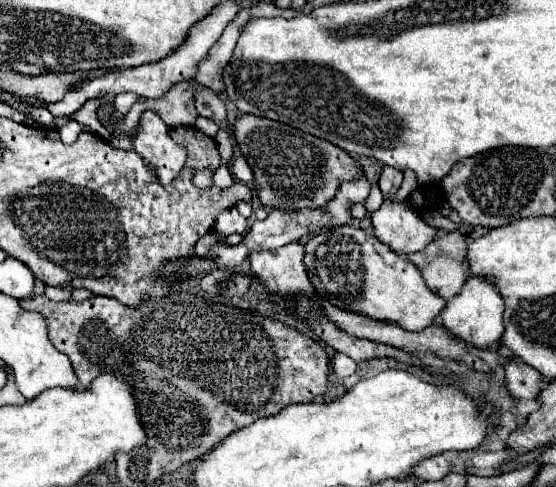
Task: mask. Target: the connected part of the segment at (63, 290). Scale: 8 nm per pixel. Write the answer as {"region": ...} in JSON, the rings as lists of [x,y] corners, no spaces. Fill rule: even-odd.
{"region":[[[45,287],[45,295],[49,297],[49,299],[53,299],[53,301],[65,301],[65,299],[69,299],[69,295],[71,295],[71,289],[69,287]]]}

